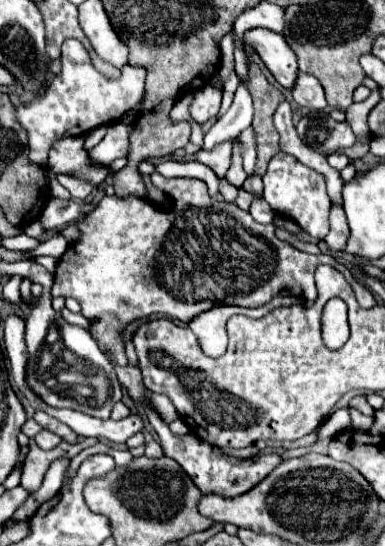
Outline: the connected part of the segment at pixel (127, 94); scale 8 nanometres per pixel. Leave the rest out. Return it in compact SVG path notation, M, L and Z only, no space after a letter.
M67 40L63 44L61 60L63 70L53 78L47 92L39 100L17 108L17 120L29 134L29 158L39 166L47 166L49 146L53 146L57 138L85 134L95 126L117 122L123 112L133 110L143 98L145 68L127 64L123 66L123 78L107 80L93 68L87 50L77 40Z

